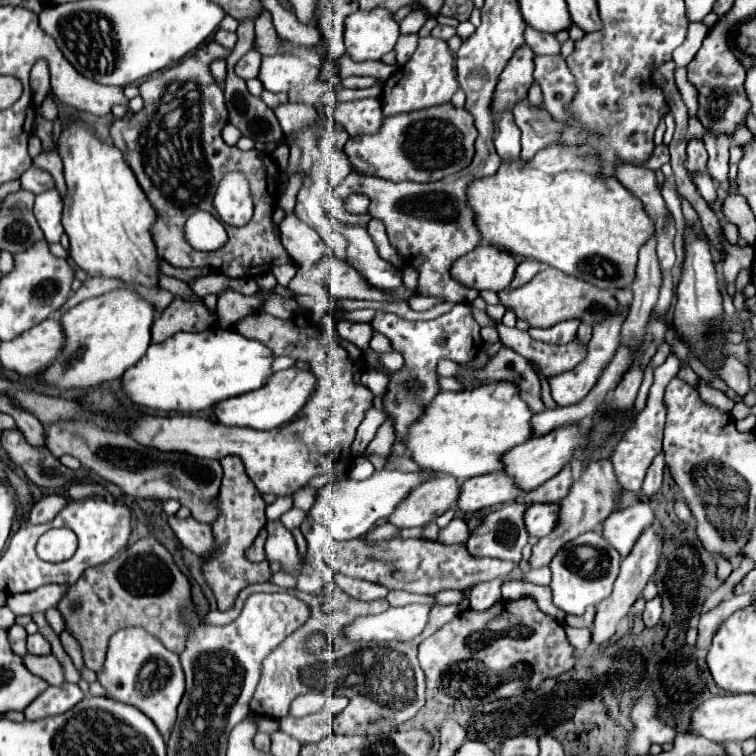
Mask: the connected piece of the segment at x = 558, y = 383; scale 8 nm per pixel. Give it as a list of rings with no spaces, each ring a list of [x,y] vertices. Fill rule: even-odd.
[[[623,313],[619,315],[611,315],[607,317],[603,323],[595,325],[593,327],[593,339],[589,341],[587,345],[587,357],[571,371],[565,371],[565,373],[559,373],[559,375],[553,375],[549,377],[549,387],[551,387],[551,395],[555,399],[557,405],[573,405],[573,403],[579,403],[591,389],[593,385],[597,383],[597,379],[601,377],[603,369],[609,365],[611,357],[615,355],[617,347],[619,347],[619,331],[621,331],[621,323],[623,323]]]

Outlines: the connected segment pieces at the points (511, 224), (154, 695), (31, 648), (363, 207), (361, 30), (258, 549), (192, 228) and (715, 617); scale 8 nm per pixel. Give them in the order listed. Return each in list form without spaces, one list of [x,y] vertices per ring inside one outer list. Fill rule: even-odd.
[[[553,145],[541,149],[531,163],[501,163],[495,175],[475,179],[469,185],[469,205],[475,211],[475,223],[483,241],[489,241],[513,255],[545,261],[567,275],[597,285],[599,289],[631,289],[635,283],[637,253],[651,239],[655,225],[649,215],[643,213],[641,201],[637,201],[637,197],[617,179],[609,179],[607,183],[601,181],[595,159],[587,155],[591,153],[583,153],[583,149]]]
[[[125,627],[115,633],[109,641],[103,671],[97,673],[97,677],[111,699],[141,709],[163,735],[171,731],[177,717],[177,705],[185,691],[185,673],[179,655],[165,649],[163,643],[145,629]]]
[[[35,633],[27,637],[27,651],[33,655],[49,655],[51,647],[49,647],[49,641],[41,633]]]
[[[353,193],[347,201],[345,201],[345,211],[353,213],[353,215],[367,215],[369,209],[369,199],[363,193]]]
[[[385,9],[355,11],[345,21],[345,47],[353,61],[381,59],[399,39],[399,25]]]
[[[261,529],[257,539],[253,541],[253,545],[247,549],[247,559],[253,561],[253,563],[259,563],[265,559],[265,553],[263,553],[263,545],[265,545],[265,539],[267,539],[267,531]]]
[[[197,211],[187,219],[183,235],[185,241],[197,251],[215,251],[227,241],[223,223],[205,211]]]
[[[745,593],[745,595],[737,595],[737,597],[727,599],[723,603],[719,603],[719,607],[715,607],[711,613],[701,615],[699,627],[697,627],[699,635],[697,635],[695,647],[697,649],[707,649],[711,645],[711,639],[717,633],[721,621],[725,621],[733,611],[737,611],[741,607],[753,607],[753,605],[755,605],[755,597],[751,593]]]

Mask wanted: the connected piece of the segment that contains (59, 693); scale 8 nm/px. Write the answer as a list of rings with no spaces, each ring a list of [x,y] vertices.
[[[63,683],[59,687],[47,687],[41,697],[37,697],[27,709],[25,719],[37,721],[51,715],[61,715],[69,711],[73,705],[77,705],[83,699],[83,691],[75,683]]]

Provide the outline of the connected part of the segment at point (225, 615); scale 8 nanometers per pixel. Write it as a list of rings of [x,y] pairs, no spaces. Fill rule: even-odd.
[[[257,583],[257,585],[245,587],[245,589],[239,593],[239,597],[237,597],[237,601],[235,601],[235,605],[233,605],[231,609],[227,609],[227,611],[209,611],[207,617],[205,617],[205,623],[209,623],[209,625],[223,625],[225,621],[233,621],[233,619],[239,615],[245,599],[247,599],[251,593],[255,593],[255,591],[271,591],[271,583]]]

